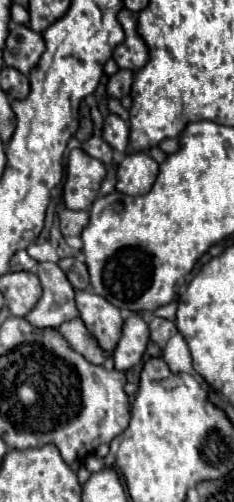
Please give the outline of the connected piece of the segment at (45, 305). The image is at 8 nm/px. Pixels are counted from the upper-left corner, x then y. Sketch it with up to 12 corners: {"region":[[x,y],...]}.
{"region":[[37,266],[43,296],[25,316],[35,328],[59,328],[79,316],[75,290],[59,266]]}

